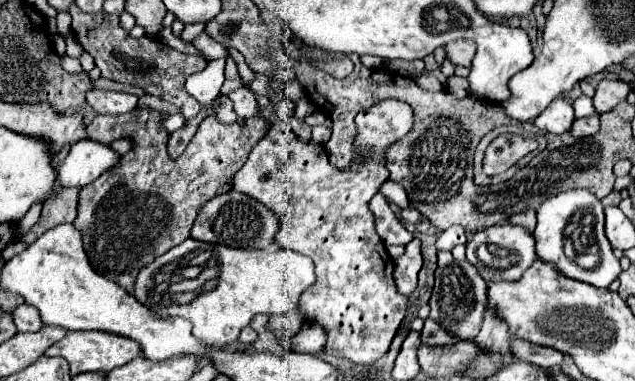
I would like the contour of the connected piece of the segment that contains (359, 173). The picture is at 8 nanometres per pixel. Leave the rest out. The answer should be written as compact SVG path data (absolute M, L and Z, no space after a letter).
M383 99L377 105L369 107L367 111L361 111L357 115L355 145L359 149L369 149L371 155L367 161L357 161L351 171L341 173L329 163L329 157L321 145L299 141L289 129L287 121L279 119L269 127L267 135L251 149L247 163L235 175L235 185L233 185L235 191L241 191L257 199L259 203L263 203L265 207L269 207L279 215L283 225L277 235L277 243L283 249L291 249L313 259L317 281L301 295L299 311L303 317L307 317L307 321L317 321L323 325L327 333L327 343L323 351L361 365L371 365L389 351L389 345L407 311L407 297L401 295L395 287L393 261L385 251L381 237L375 231L373 225L375 217L367 205L371 197L379 191L379 187L389 179L389 171L383 165L381 153L391 143L395 143L405 133L409 133L411 125L413 125L411 107L397 99Z

